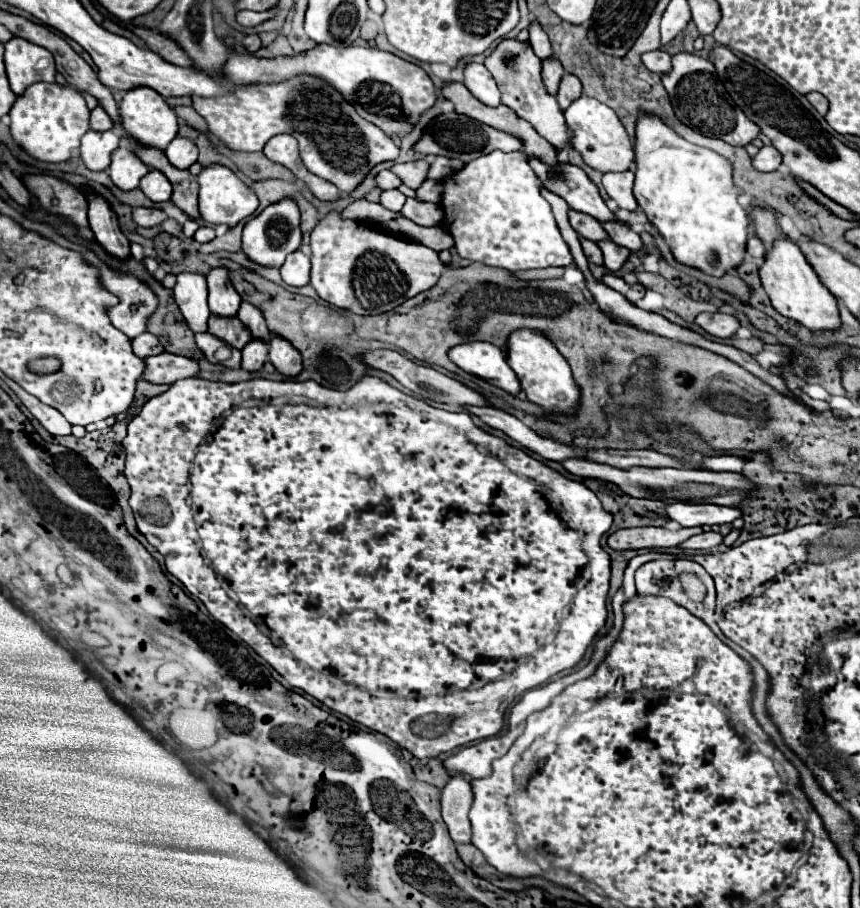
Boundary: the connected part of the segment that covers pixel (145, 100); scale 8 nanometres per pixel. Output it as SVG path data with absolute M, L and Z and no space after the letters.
M133 88L133 90L125 92L121 106L119 106L119 114L121 114L121 124L125 128L125 134L145 148L165 150L169 146L169 142L177 136L177 130L179 130L175 112L167 106L165 98L159 96L151 88Z

